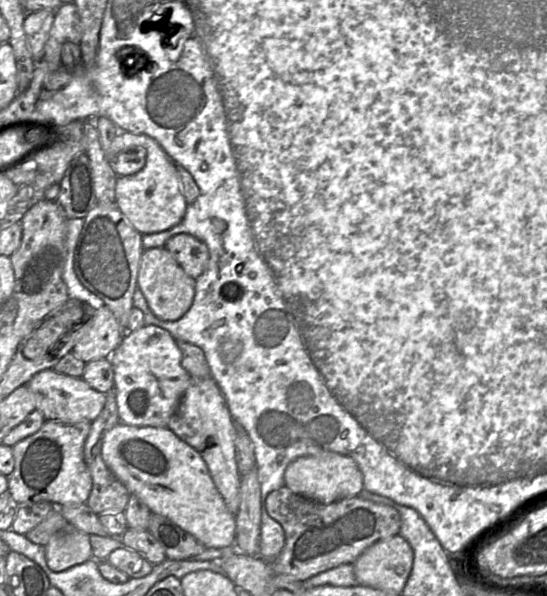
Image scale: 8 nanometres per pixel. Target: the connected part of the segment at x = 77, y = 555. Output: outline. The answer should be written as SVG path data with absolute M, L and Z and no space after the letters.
M70 524L53 534L44 546L46 561L53 571L63 571L93 557L90 535Z

